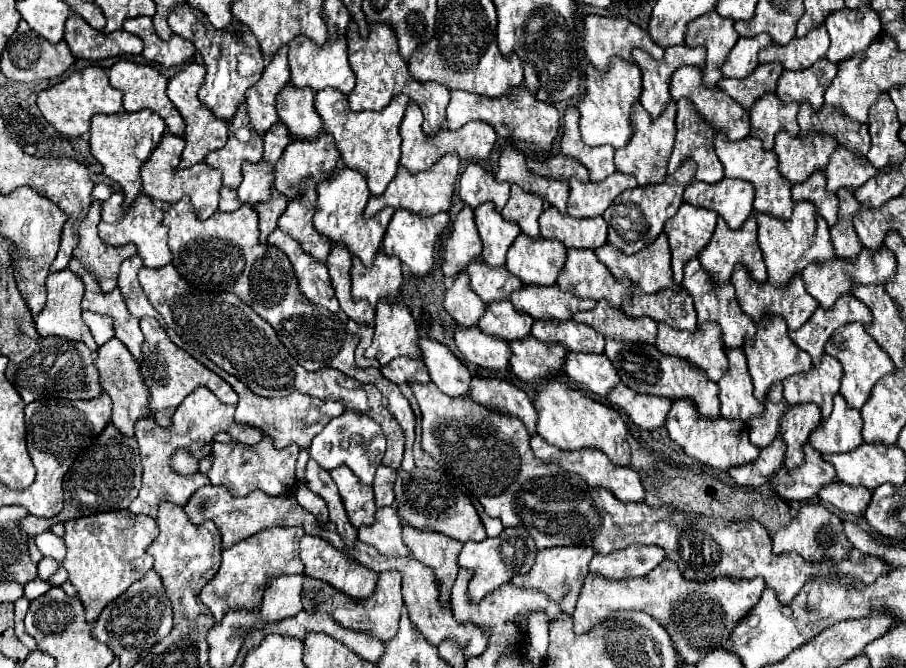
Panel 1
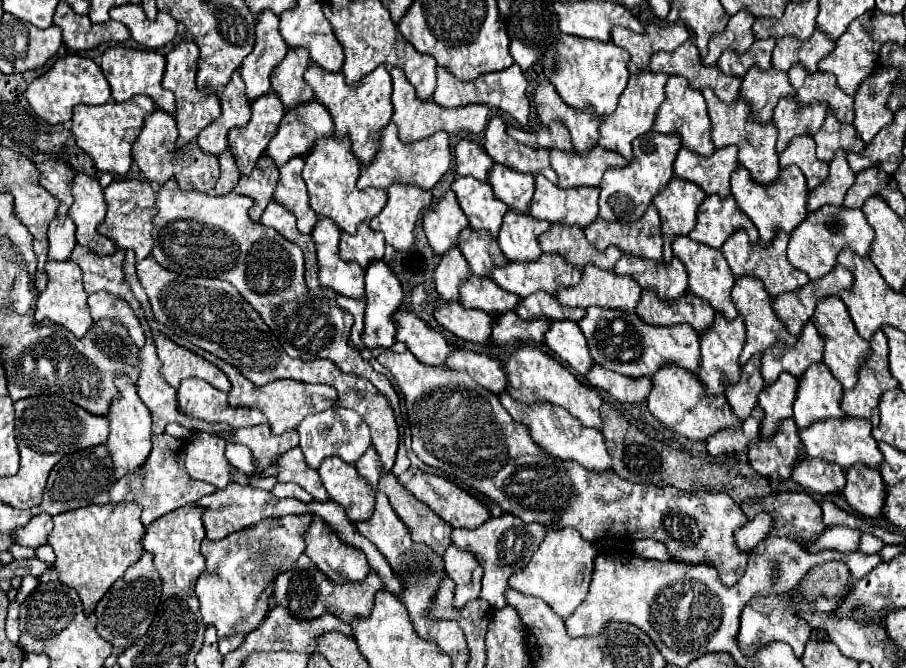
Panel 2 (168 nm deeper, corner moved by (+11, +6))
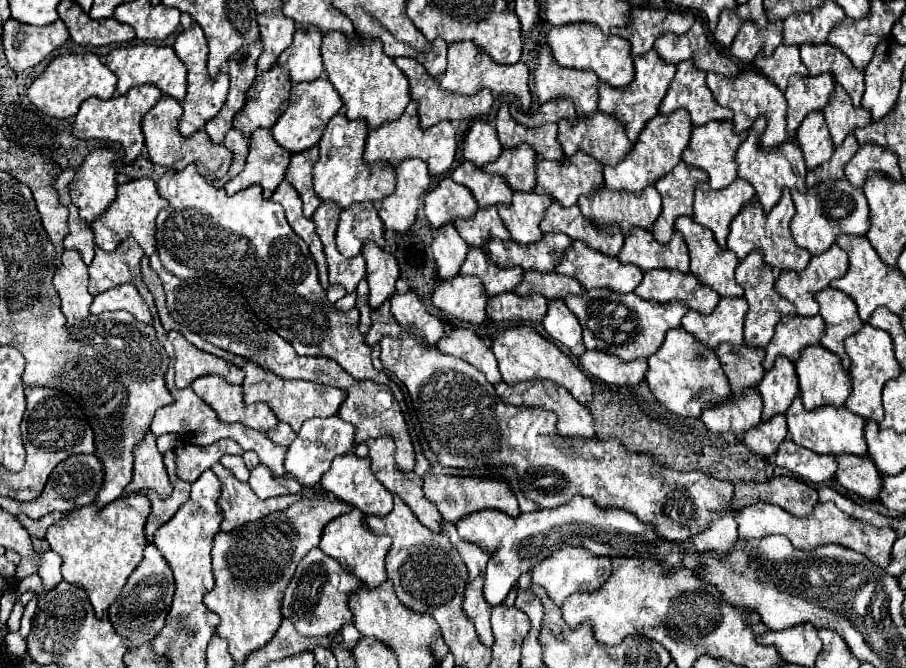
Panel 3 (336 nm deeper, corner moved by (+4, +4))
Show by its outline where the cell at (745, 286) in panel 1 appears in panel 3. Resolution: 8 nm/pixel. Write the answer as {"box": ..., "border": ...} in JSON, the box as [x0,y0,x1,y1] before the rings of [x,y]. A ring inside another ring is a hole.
{"box":[727,190,811,270],"border":[[[783,190],[779,202],[775,204],[775,208],[771,212],[763,212],[759,200],[755,198],[755,200],[747,202],[741,208],[741,212],[731,220],[731,230],[729,230],[729,236],[727,236],[727,248],[731,252],[735,252],[739,256],[739,260],[743,260],[751,250],[759,248],[759,250],[763,250],[765,260],[773,268],[779,268],[779,270],[805,270],[807,260],[811,260],[811,254],[807,254],[807,250],[799,248],[793,242],[791,228],[789,228],[793,216],[795,216],[795,204],[791,200],[789,190]]]}

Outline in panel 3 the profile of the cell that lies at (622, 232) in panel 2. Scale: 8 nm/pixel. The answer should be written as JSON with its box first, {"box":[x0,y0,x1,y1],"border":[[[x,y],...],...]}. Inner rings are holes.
{"box":[577,186,661,234],"border":[[[601,186],[593,194],[581,196],[577,204],[583,210],[583,214],[589,216],[595,224],[619,224],[623,234],[629,234],[631,226],[643,226],[643,228],[651,230],[655,218],[659,216],[659,210],[661,210],[661,196],[655,190],[655,186],[647,186],[639,194],[627,192],[627,190],[609,190],[607,186]]]}

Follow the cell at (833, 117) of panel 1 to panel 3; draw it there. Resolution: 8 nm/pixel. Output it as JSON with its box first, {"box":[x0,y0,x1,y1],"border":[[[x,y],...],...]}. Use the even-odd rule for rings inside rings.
{"box":[801,44,865,104],"border":[[[803,44],[801,46],[801,60],[809,68],[809,74],[823,74],[831,72],[833,78],[847,90],[847,94],[853,98],[853,104],[861,104],[861,96],[865,90],[863,72],[849,62],[849,58],[835,46],[825,44]]]}

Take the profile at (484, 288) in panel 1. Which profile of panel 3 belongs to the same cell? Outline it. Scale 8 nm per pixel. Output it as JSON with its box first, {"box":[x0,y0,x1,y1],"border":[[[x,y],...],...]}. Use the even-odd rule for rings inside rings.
{"box":[455,206,509,248],"border":[[[489,206],[485,210],[477,210],[475,216],[463,220],[463,218],[455,218],[455,228],[459,230],[459,234],[463,236],[463,240],[469,246],[479,246],[479,248],[487,248],[487,242],[491,238],[501,238],[501,240],[509,240],[509,230],[505,228],[503,220],[497,214],[495,206]]]}

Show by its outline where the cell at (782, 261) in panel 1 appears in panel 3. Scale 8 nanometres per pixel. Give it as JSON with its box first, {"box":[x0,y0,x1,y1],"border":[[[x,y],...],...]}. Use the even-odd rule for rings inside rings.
{"box":[735,116,807,212],"border":[[[757,116],[755,124],[749,130],[747,140],[739,146],[739,150],[735,154],[735,162],[737,162],[737,174],[741,178],[745,178],[747,182],[751,182],[751,186],[755,186],[755,192],[757,192],[759,202],[763,204],[763,210],[769,212],[775,206],[775,202],[779,200],[783,188],[797,188],[799,192],[807,190],[807,186],[805,186],[807,168],[805,168],[803,152],[799,150],[799,146],[793,140],[785,140],[783,146],[779,144],[771,150],[763,150],[759,146],[759,138],[763,136],[765,126],[767,126],[767,120],[763,116]]]}

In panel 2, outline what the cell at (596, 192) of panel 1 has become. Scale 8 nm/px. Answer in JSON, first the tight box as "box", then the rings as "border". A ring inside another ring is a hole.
{"box":[550,146,628,188],"border":[[[596,146],[588,156],[580,156],[576,152],[550,152],[550,164],[560,178],[560,188],[594,188],[600,184],[602,176],[610,168],[624,168],[628,162],[616,152],[604,152],[604,148]]]}

